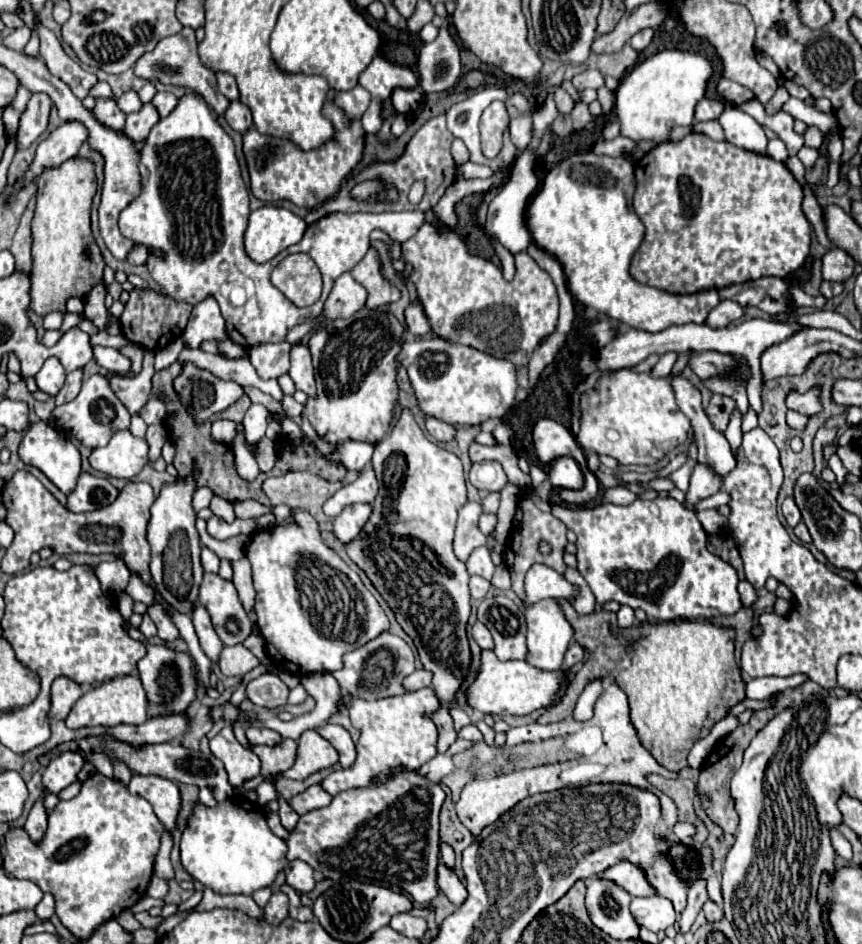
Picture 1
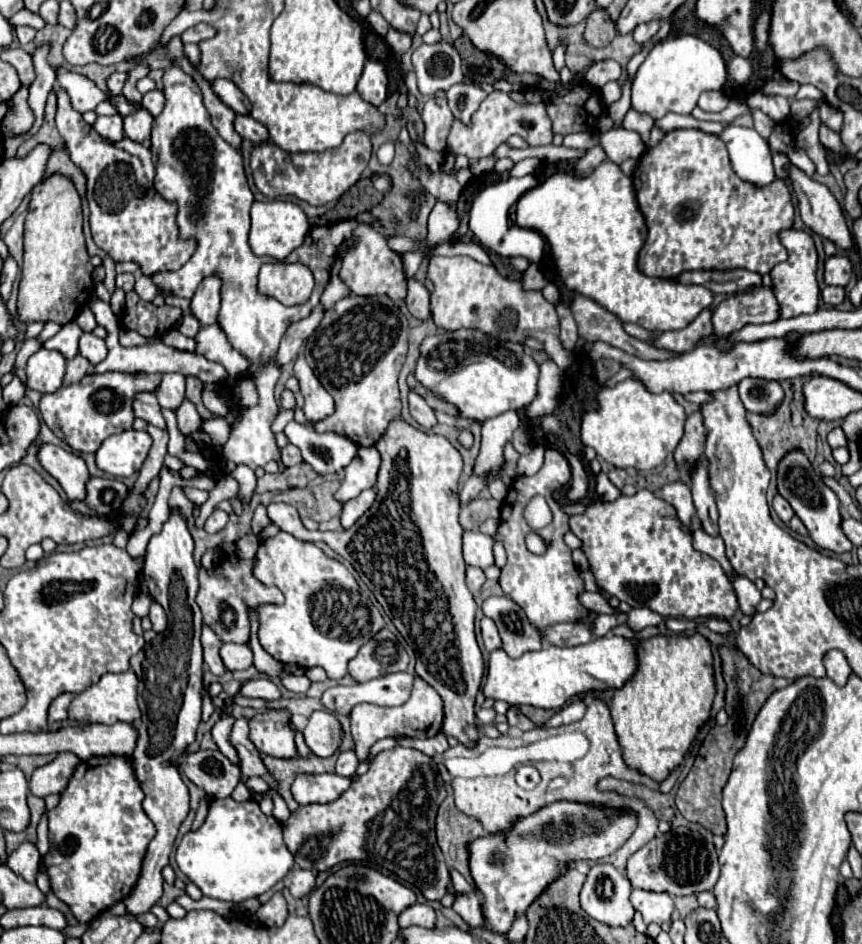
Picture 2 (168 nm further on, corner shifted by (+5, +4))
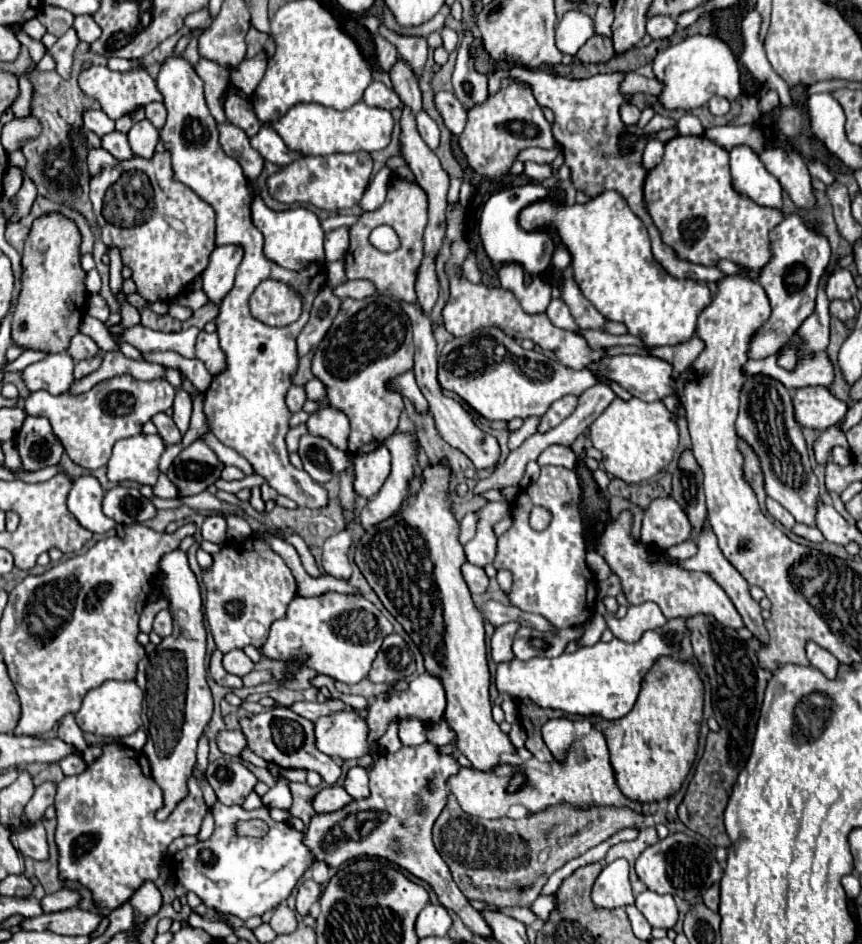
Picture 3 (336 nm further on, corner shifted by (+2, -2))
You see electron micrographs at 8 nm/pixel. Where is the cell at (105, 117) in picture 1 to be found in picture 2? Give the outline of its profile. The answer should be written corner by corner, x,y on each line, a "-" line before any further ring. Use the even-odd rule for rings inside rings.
119,114
97,116
97,122
93,124
93,128
97,134
101,134
109,142
119,142
123,138
123,118

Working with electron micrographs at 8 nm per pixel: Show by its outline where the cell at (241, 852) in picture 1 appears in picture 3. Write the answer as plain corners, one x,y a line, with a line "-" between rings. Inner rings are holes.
216,802
214,814
216,814
214,834
208,840
188,846
174,854
172,858
174,876
186,890
198,894
206,906
216,908
222,914
230,914
242,920
254,914
262,916
266,910
276,908
282,900
290,896
298,878
314,862
312,854
302,844
304,834
294,830
286,822
274,822
268,816
268,808
264,806
248,812
240,806
226,806
-
252,818
260,818
268,824
270,830
264,838
248,838
236,832
238,820
252,820

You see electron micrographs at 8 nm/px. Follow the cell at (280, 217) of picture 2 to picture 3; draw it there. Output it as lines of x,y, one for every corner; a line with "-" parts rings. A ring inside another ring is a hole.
256,196
252,204
252,222
264,234
264,256
282,268
300,270
310,262
324,262
324,232
318,216
312,210
300,206
284,212
274,212
262,202
260,196

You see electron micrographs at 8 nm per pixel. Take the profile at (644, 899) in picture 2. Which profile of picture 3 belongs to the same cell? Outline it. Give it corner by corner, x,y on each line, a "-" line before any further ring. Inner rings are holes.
642,892
636,896
636,908
644,914
650,926
658,928
674,928
678,922
678,908
670,894
656,894
656,892

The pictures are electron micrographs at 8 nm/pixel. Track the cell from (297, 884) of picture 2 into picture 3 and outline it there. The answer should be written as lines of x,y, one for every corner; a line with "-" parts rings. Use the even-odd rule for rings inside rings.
314,880
302,882
300,888
298,888
298,896
296,896
296,910
298,910
298,914
306,916
310,906
314,902
318,902
318,898
320,898
320,886

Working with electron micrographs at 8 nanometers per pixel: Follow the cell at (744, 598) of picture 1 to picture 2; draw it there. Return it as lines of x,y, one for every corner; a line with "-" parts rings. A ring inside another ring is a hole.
693,530
693,548
703,552
703,554
709,554
711,558
715,558
723,570
733,578
735,572
731,568
731,564
727,562
727,556
725,556
725,546
723,546
723,540
717,536
717,538
711,538
709,534
703,534
703,530

